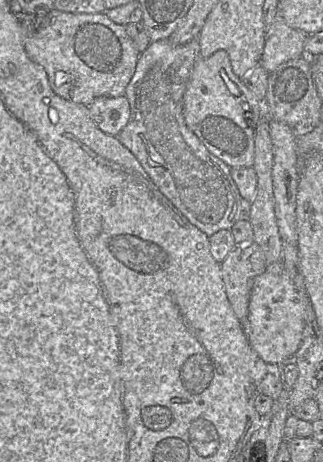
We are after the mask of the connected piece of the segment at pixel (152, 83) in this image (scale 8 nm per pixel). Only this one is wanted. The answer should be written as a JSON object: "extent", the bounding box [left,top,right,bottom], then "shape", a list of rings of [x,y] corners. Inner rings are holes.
{"extent":[117,38,248,237],"shape":[[[198,38],[183,45],[173,45],[169,39],[151,42],[140,54],[135,73],[125,90],[130,118],[117,138],[137,158],[159,191],[192,225],[210,237],[220,230],[231,230],[237,221],[248,220],[248,217],[242,218],[243,198],[231,177],[231,168],[211,154],[185,123],[183,96],[199,57]]]}

